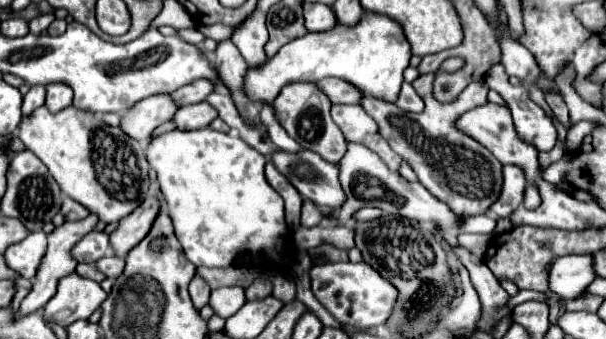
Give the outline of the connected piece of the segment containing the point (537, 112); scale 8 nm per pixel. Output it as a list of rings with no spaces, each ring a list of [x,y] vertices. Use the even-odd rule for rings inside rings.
[[[495,63],[487,71],[485,81],[489,89],[495,89],[507,101],[507,107],[513,115],[515,131],[525,143],[533,145],[537,151],[549,151],[557,143],[557,131],[551,119],[539,105],[529,99],[525,87],[513,87],[507,81],[507,73],[499,63]]]

